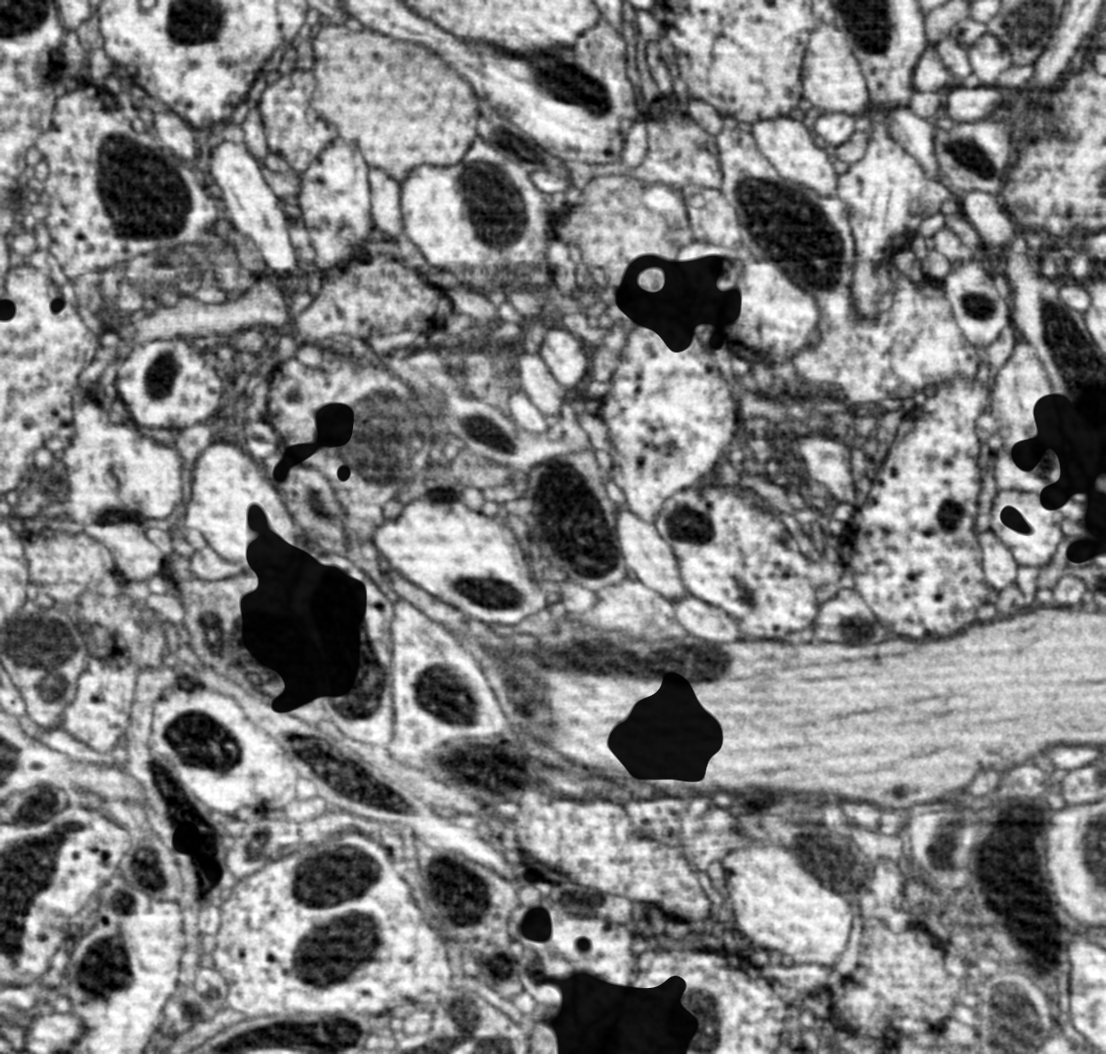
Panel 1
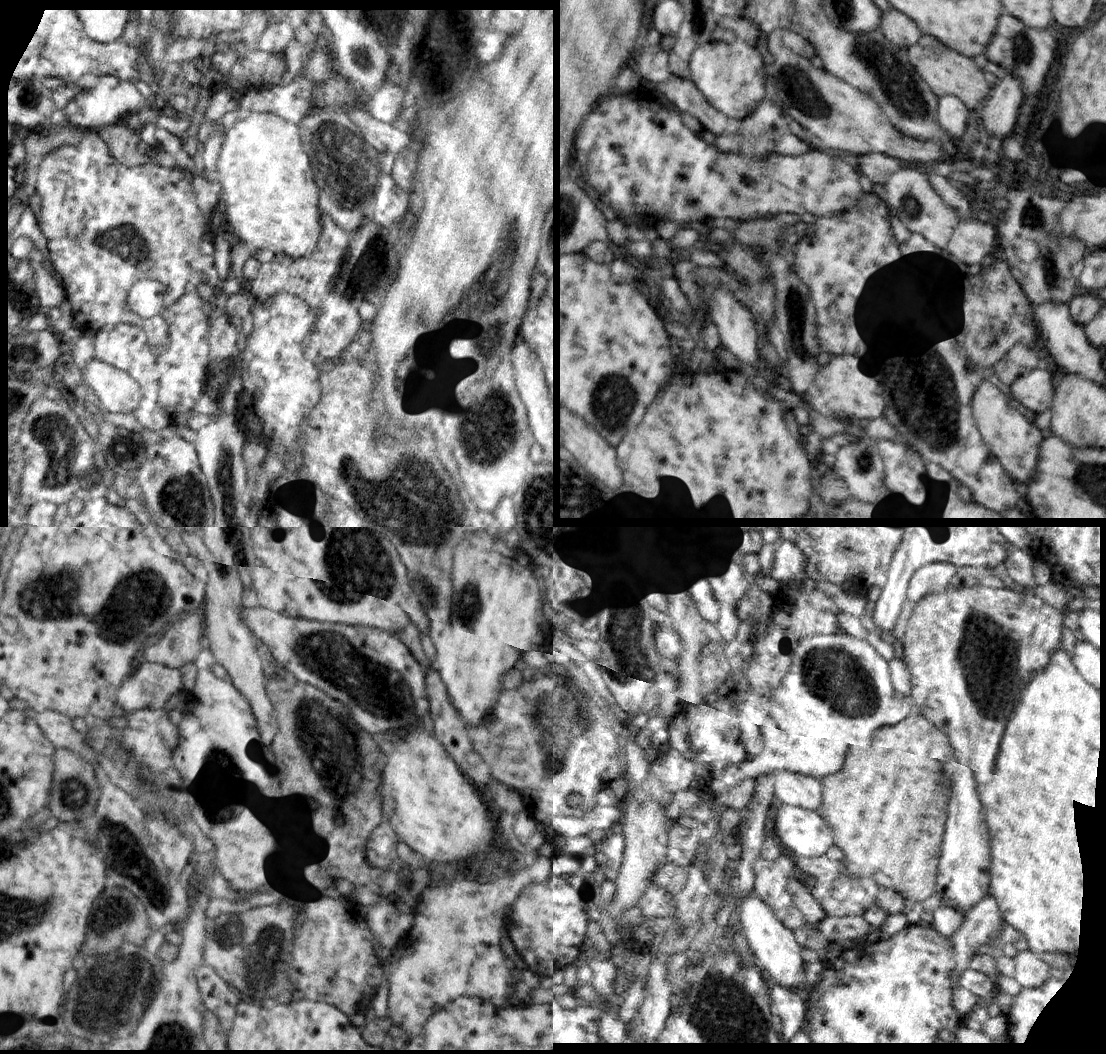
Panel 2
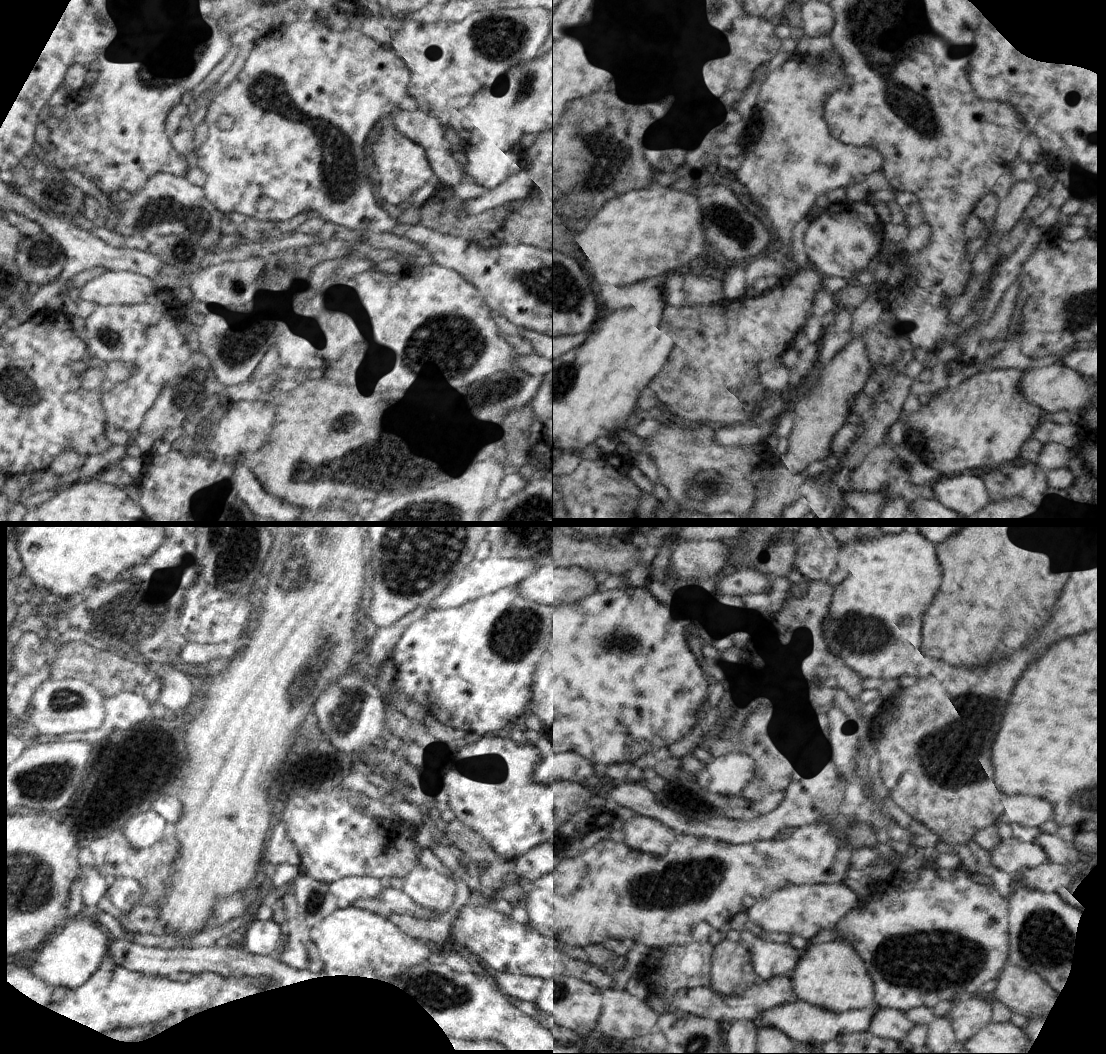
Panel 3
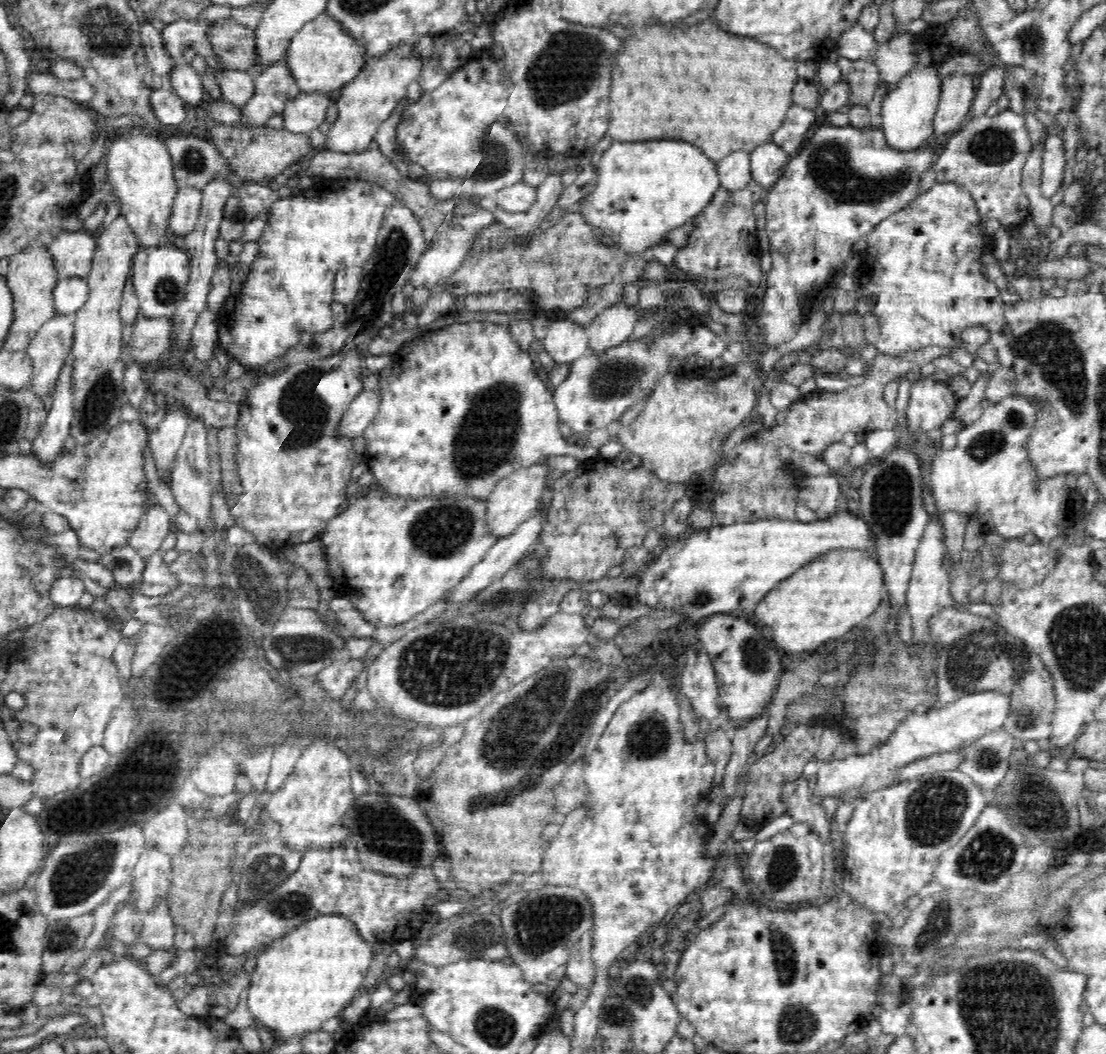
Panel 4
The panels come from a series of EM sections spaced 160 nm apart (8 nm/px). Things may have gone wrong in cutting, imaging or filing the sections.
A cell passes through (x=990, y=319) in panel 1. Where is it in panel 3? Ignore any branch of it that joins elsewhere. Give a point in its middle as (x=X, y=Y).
(x=569, y=1002)

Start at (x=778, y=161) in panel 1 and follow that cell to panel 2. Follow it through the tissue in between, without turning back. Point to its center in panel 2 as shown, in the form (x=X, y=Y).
(x=1015, y=442)

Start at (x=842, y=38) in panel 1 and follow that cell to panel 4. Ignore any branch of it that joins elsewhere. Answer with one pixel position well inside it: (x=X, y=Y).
(x=321, y=57)

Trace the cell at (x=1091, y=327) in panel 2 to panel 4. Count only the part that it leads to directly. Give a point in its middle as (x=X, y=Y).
(x=237, y=87)

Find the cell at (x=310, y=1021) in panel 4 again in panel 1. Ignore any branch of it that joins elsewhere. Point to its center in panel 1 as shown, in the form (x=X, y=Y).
(x=779, y=905)

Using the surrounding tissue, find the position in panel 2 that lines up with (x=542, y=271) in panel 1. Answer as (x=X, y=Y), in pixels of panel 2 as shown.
(x=794, y=611)

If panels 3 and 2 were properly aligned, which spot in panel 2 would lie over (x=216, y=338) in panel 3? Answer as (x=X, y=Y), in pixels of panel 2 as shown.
(x=197, y=416)

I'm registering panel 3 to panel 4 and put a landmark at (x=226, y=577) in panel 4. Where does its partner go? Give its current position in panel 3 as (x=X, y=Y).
(x=380, y=792)

